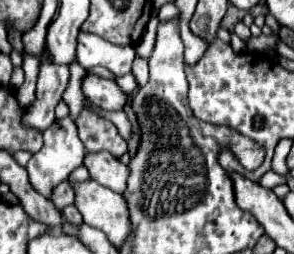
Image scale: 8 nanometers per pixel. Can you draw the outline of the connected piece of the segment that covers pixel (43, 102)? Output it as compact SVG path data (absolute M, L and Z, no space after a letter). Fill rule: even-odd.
M46 53L40 57L40 75L36 85L36 101L22 115L22 125L46 131L54 123L54 109L62 99L62 93L68 85L68 67L52 65L46 61Z

